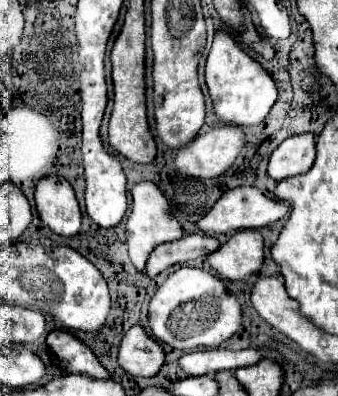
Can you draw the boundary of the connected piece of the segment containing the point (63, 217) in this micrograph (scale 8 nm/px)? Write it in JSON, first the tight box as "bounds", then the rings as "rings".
{"bounds":[34,176,82,238],"rings":[[[60,176],[42,178],[34,192],[40,220],[58,236],[72,238],[80,232],[82,212],[72,186]]]}

